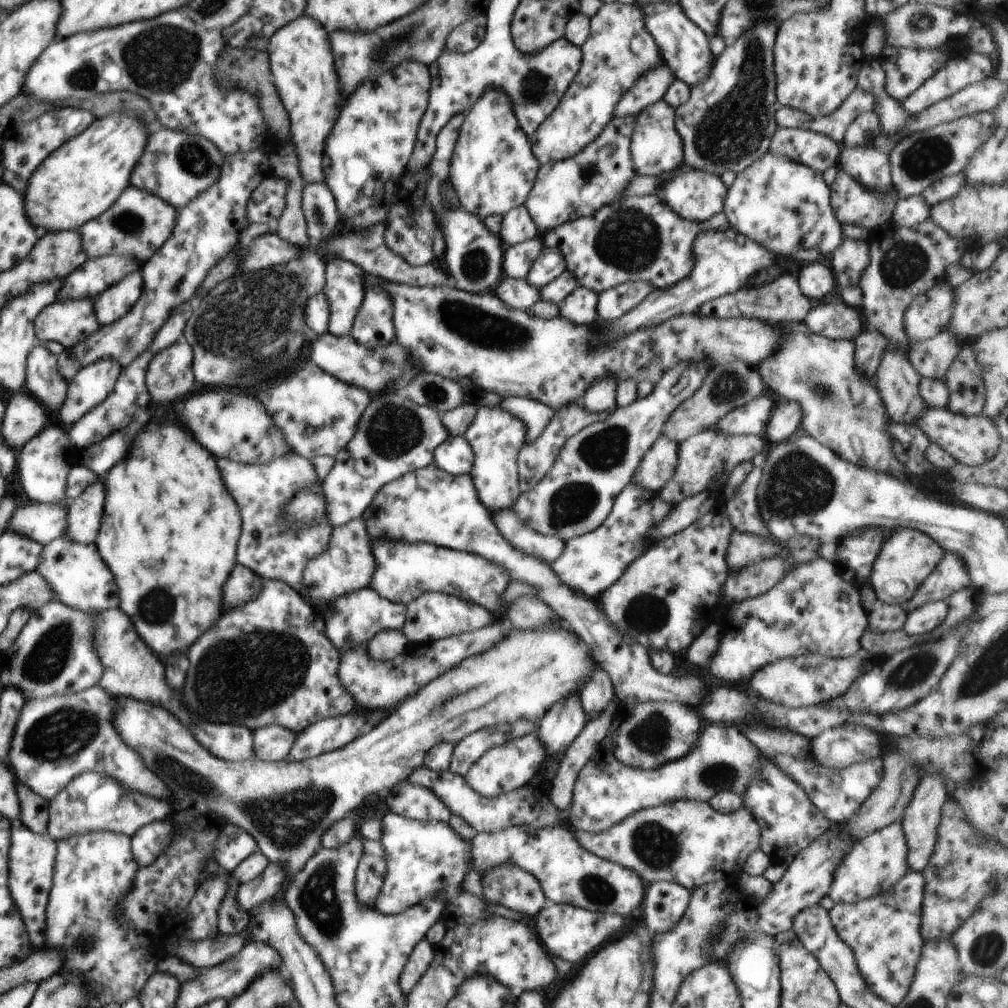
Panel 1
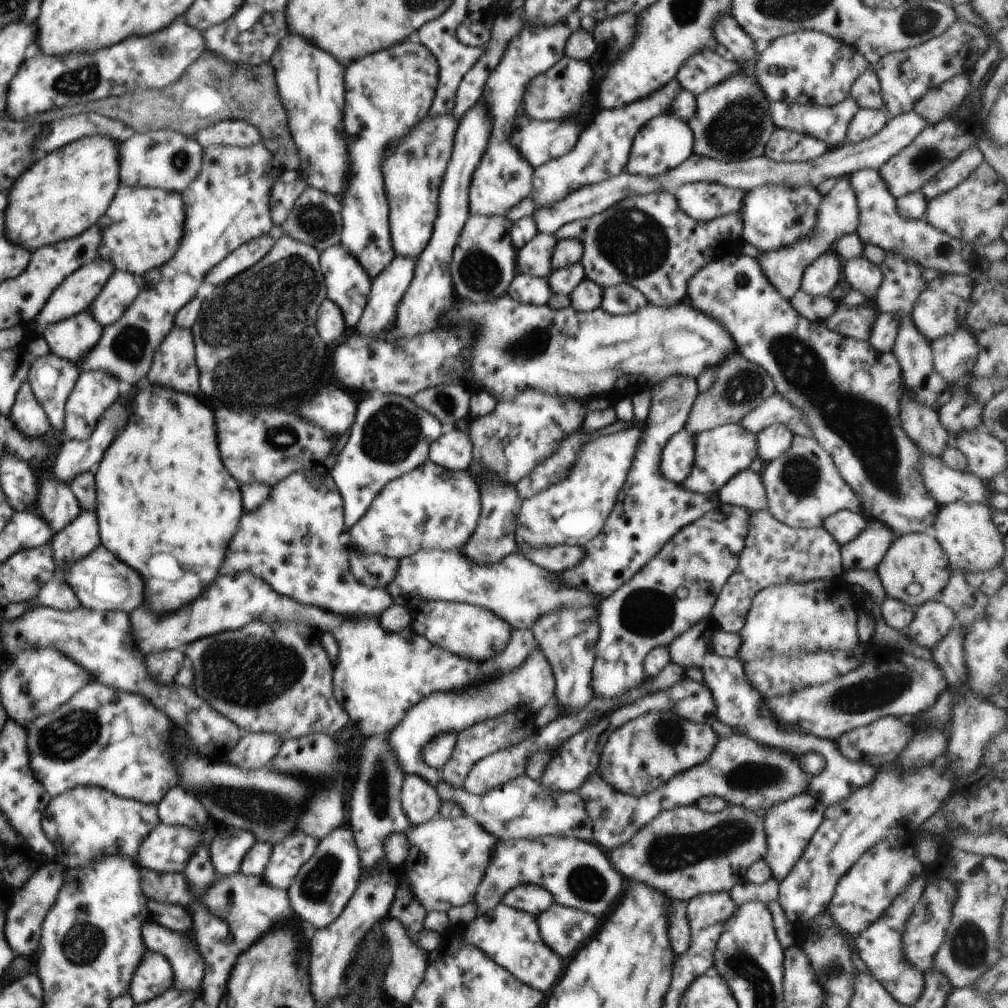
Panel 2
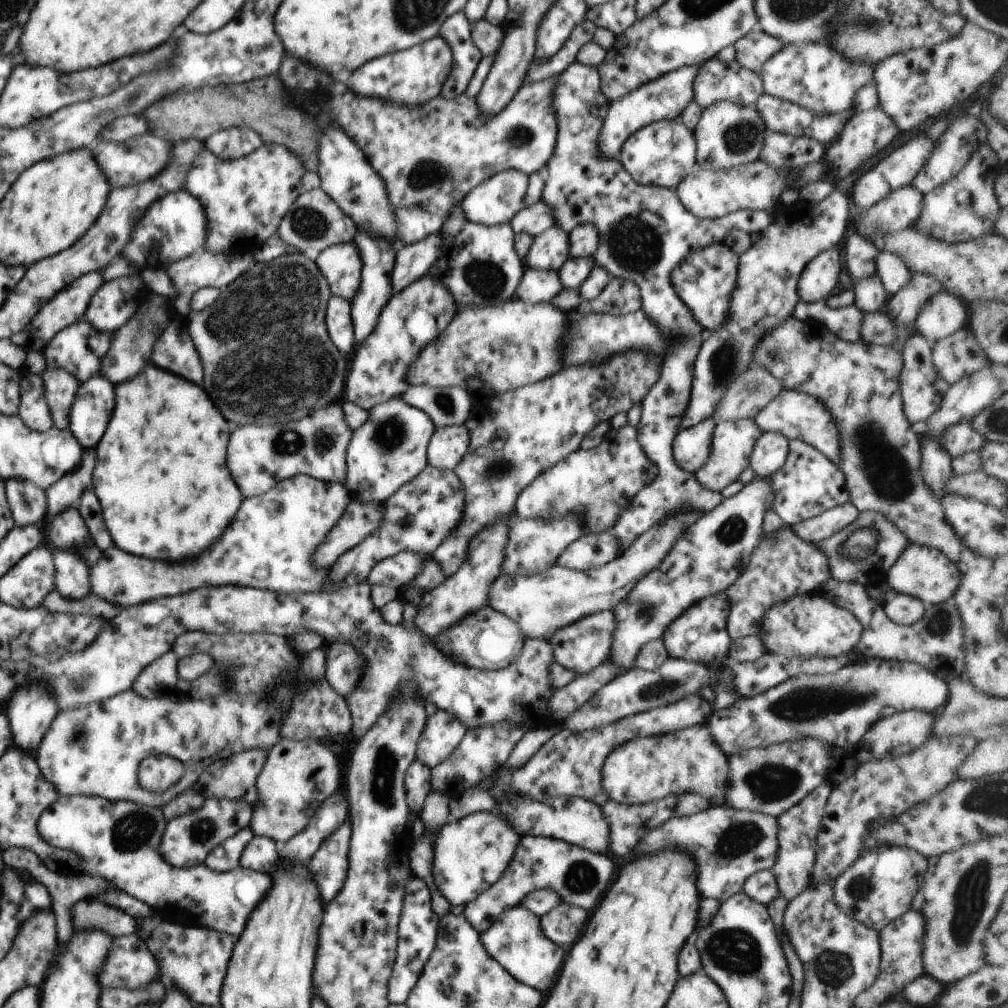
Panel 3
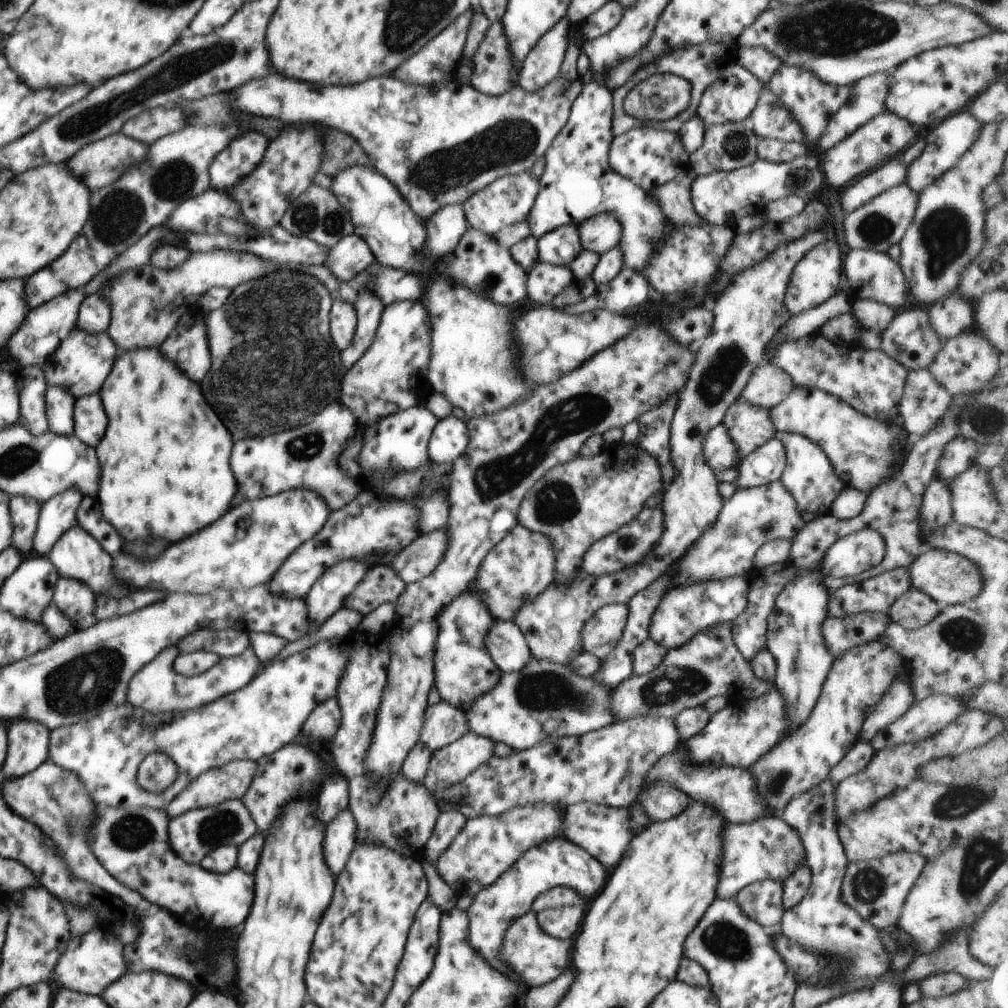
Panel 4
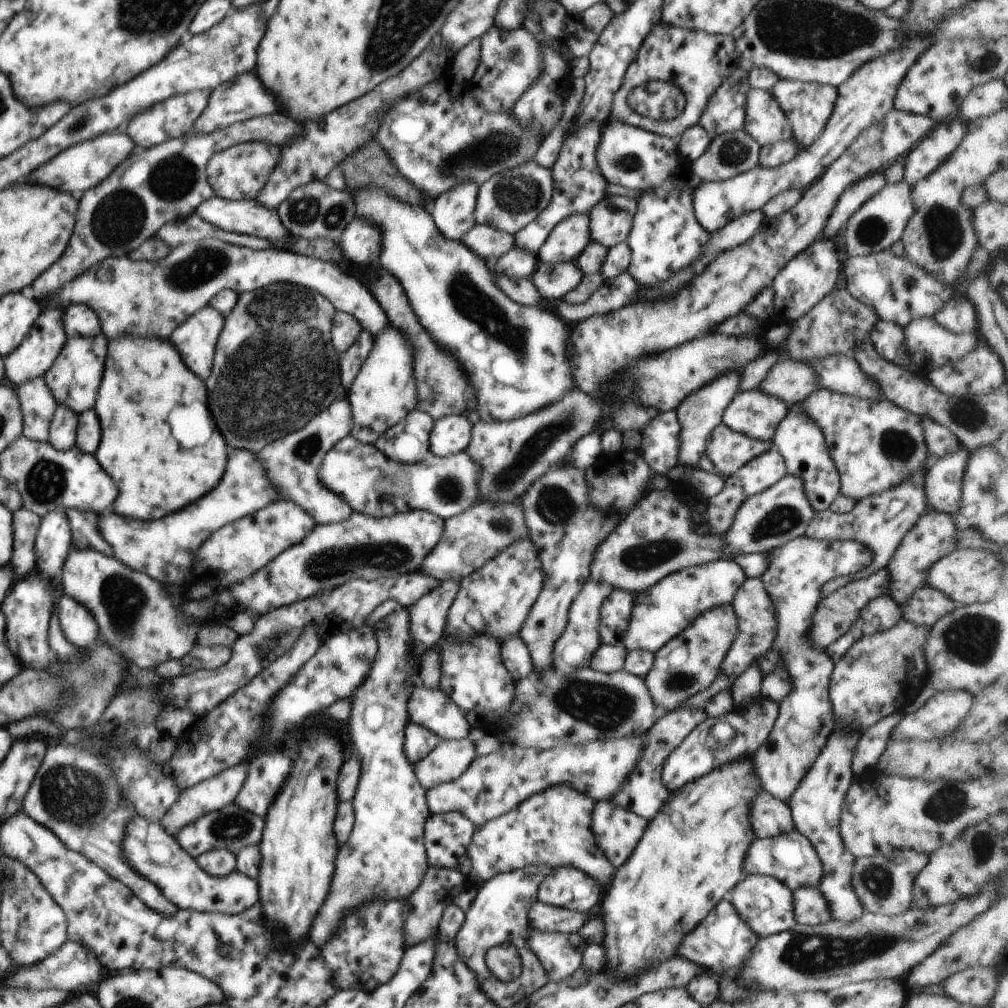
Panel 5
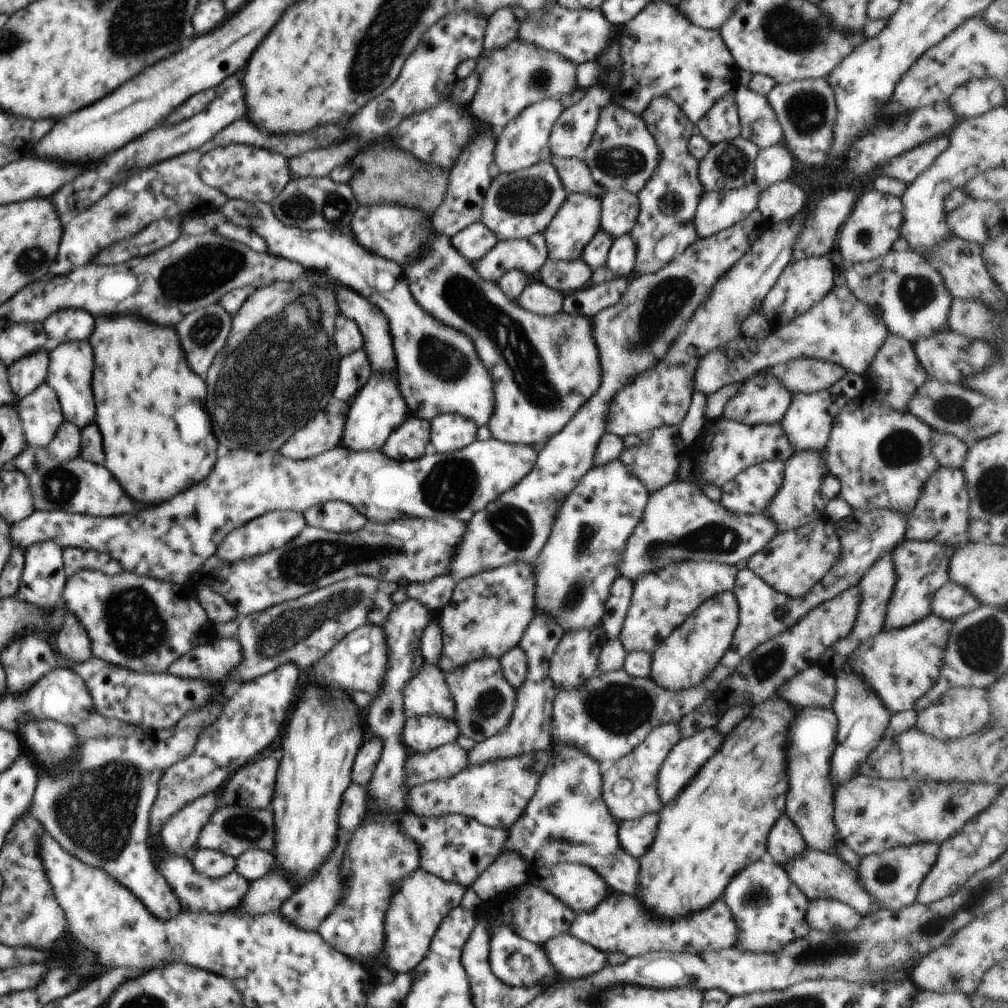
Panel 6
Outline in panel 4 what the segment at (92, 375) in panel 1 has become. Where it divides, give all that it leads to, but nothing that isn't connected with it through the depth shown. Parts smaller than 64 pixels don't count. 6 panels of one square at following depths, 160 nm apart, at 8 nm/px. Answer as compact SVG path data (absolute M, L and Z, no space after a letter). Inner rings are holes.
M99 394L83 396L76 400L73 419L75 420L74 436L84 445L96 448L108 424Z

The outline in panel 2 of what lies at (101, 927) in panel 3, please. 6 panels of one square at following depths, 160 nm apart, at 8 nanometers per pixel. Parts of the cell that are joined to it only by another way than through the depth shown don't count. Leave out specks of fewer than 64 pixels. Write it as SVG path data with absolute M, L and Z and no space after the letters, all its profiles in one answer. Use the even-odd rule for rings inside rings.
M146 922L140 930L144 946L148 950L160 952L168 958L174 970L174 988L178 990L200 990L200 982L204 976L204 964L198 954L196 944L176 932L170 932L154 922Z

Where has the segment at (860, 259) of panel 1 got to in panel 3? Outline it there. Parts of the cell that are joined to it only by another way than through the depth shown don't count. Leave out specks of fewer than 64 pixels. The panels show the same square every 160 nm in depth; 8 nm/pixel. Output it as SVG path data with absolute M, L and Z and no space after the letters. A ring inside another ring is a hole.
M878 276L854 282L855 305L864 313L884 311L891 295L882 286Z

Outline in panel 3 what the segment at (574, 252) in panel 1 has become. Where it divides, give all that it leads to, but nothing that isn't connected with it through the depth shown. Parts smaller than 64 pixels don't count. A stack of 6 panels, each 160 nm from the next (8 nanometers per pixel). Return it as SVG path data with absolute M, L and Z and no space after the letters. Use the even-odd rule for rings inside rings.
M574 61L559 76L552 104L557 116L559 151L544 167L541 200L549 206L556 222L554 225L567 233L585 222L598 227L600 244L592 256L595 264L604 267L611 278L629 280L638 285L644 314L660 328L666 342L670 342L660 380L641 402L641 419L637 426L638 442L655 464L658 474L648 486L629 499L612 528L623 548L621 552L624 552L643 532L680 509L704 514L716 508L723 499L719 492L704 488L695 475L683 471L673 457L673 442L690 400L694 360L702 344L702 326L676 296L668 276L691 250L722 243L731 230L742 230L749 235L763 234L773 223L774 211L746 209L719 219L701 219L684 208L674 190L638 184L624 170L618 157L605 157L599 151L599 134L609 103L602 94L596 67Z

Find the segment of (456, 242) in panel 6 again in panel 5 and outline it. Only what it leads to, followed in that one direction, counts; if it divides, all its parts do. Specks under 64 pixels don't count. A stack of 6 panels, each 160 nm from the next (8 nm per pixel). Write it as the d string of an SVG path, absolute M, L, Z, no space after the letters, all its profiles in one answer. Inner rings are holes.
M476 224L463 236L462 242L481 259L496 260L513 247L513 240L511 234Z

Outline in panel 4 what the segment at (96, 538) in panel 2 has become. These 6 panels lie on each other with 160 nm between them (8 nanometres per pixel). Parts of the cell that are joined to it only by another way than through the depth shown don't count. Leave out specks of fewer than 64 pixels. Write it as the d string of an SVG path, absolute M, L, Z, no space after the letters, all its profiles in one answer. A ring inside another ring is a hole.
M59 577L53 594L53 606L72 622L72 629L87 629L99 620L95 615L97 596L76 579Z

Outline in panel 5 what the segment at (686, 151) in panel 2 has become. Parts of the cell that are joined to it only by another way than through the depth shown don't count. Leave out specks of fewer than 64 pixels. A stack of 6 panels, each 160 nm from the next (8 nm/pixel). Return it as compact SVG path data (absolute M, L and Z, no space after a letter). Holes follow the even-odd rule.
M611 120L602 125L602 130L604 132L596 160L609 184L643 192L662 186L681 171L677 140Z

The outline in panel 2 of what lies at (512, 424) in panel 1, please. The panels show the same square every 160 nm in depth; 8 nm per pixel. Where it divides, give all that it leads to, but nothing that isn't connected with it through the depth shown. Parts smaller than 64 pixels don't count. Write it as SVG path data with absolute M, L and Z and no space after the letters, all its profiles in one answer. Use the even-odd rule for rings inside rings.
M483 475L478 483L481 492L481 515L477 529L463 546L462 554L468 559L472 558L474 563L492 564L500 562L509 554L518 552L515 532L517 527L517 516L522 504L514 485L508 485L499 479L492 479Z

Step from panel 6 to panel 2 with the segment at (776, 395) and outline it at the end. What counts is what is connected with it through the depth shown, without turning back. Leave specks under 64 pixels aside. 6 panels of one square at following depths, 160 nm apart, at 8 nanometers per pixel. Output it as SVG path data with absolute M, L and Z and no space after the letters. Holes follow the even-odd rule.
M728 423L696 435L695 463L682 486L700 494L717 493L733 476L746 470L757 456L756 435L740 423Z

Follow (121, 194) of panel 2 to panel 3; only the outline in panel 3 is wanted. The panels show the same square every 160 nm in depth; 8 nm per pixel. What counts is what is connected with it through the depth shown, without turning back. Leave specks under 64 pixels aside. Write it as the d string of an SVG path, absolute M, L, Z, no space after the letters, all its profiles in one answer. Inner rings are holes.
M186 190L171 192L149 206L149 209L141 216L137 225L133 228L132 238L130 242L126 242L126 246L120 255L124 255L127 258L127 262L130 261L131 265L137 268L138 273L143 272L146 268L166 269L169 262L172 264L199 249L204 249L208 233L209 222L204 205L201 205L200 200Z

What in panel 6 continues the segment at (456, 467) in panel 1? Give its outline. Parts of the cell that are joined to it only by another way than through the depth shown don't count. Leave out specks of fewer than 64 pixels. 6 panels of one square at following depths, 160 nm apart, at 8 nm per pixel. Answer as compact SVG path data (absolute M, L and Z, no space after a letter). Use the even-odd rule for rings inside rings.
M444 413L430 420L431 443L438 453L454 453L476 440L477 424L459 414Z

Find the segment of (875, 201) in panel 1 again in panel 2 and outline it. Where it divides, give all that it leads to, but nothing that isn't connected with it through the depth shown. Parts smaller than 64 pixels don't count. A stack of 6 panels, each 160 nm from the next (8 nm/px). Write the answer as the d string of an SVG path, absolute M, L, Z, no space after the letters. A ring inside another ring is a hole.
M840 177L834 188L822 197L818 205L817 221L815 229L811 232L812 237L801 238L790 246L759 252L755 258L759 262L764 276L768 278L768 282L772 282L774 290L778 290L780 296L787 301L794 301L794 296L801 289L801 278L806 268L820 255L832 250L831 247L840 237L856 233L858 217L857 198L852 190L850 178Z

